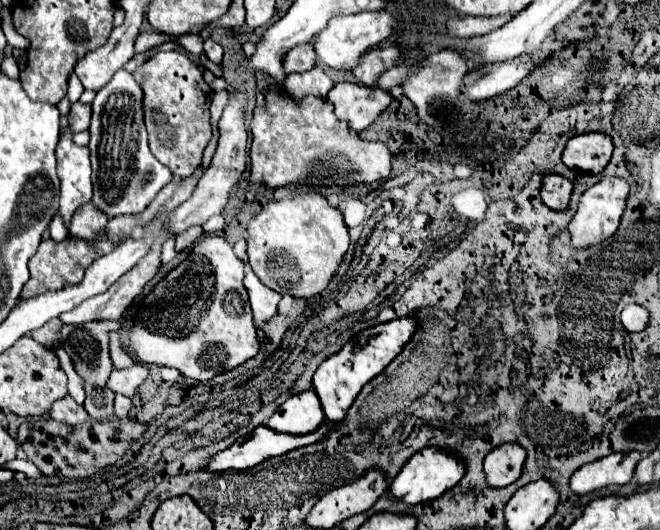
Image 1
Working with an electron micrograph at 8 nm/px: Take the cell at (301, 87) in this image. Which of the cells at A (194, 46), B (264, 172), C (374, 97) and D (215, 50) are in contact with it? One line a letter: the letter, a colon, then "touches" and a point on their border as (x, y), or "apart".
A: apart
B: touches (303, 98)
C: touches (330, 90)
D: apart

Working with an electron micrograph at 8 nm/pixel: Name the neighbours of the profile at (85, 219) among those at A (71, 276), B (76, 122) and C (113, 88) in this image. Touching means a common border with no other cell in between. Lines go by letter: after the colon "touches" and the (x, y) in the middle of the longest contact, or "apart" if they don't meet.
A: touches (87, 237)
B: apart
C: touches (99, 209)

